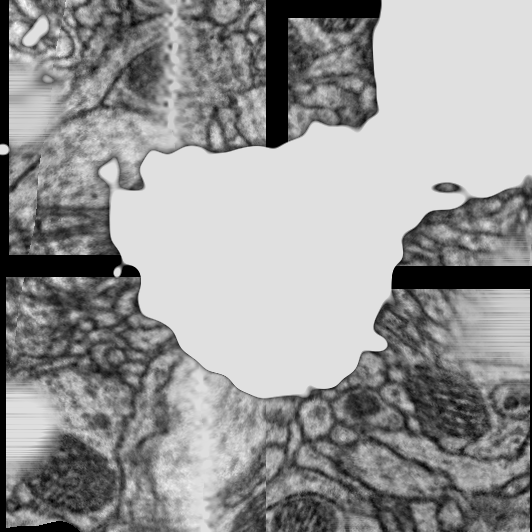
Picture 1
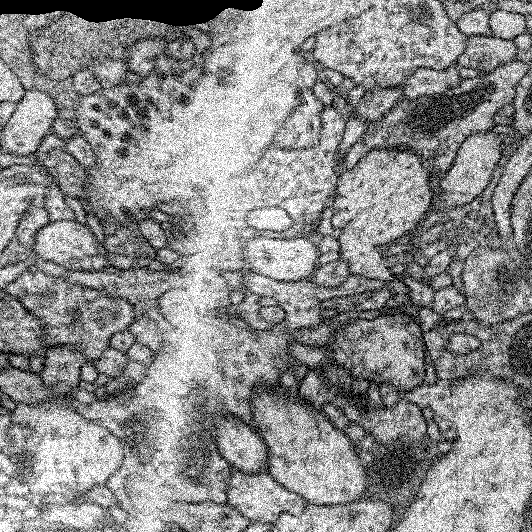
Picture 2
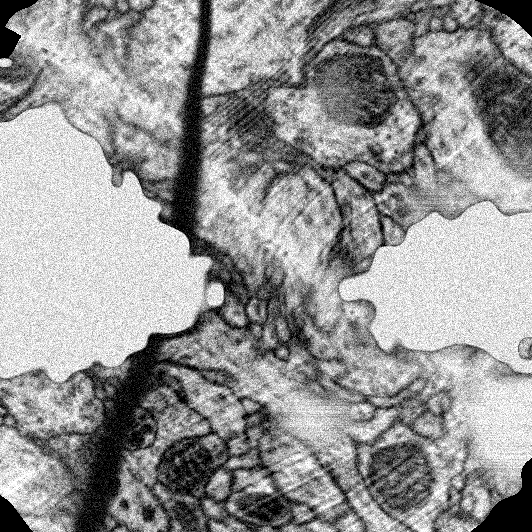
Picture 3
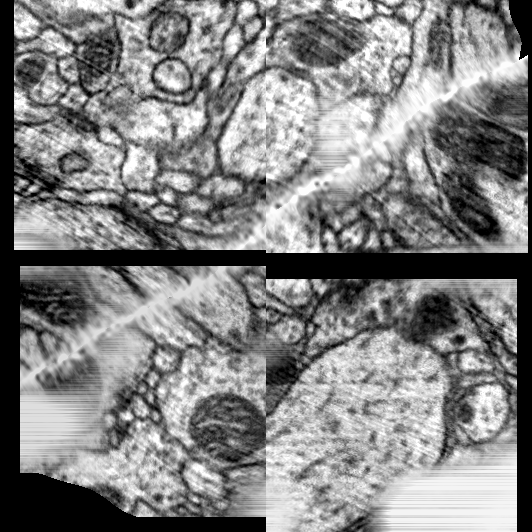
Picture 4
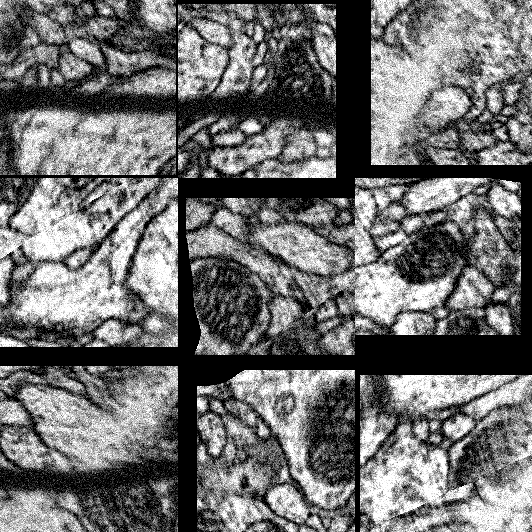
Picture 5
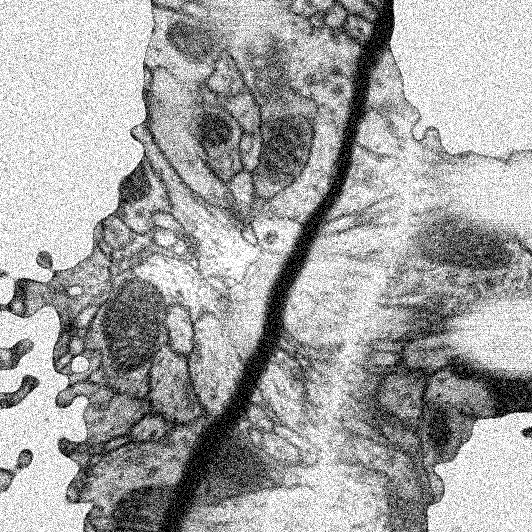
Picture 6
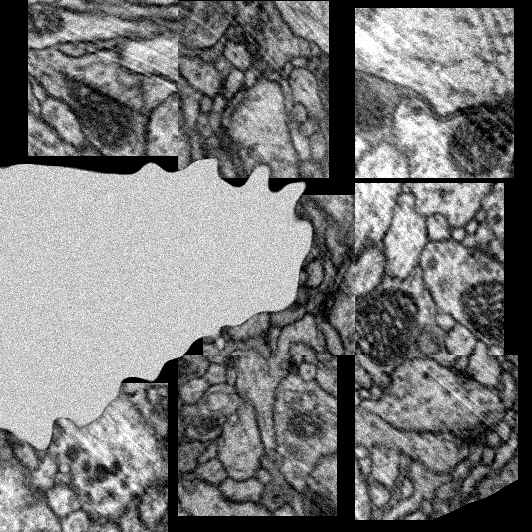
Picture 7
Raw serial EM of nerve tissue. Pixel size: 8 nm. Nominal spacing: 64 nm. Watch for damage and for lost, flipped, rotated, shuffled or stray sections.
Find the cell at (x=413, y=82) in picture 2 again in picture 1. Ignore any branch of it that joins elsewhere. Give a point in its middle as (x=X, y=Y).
(x=226, y=9)

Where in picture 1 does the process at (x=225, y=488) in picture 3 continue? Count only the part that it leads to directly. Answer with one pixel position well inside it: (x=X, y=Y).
(x=394, y=393)

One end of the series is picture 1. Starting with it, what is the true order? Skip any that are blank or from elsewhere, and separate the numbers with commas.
1, 5, 3, 6, 4, 7, 2

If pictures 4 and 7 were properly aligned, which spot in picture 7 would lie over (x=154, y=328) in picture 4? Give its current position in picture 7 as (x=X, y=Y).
(x=412, y=249)

